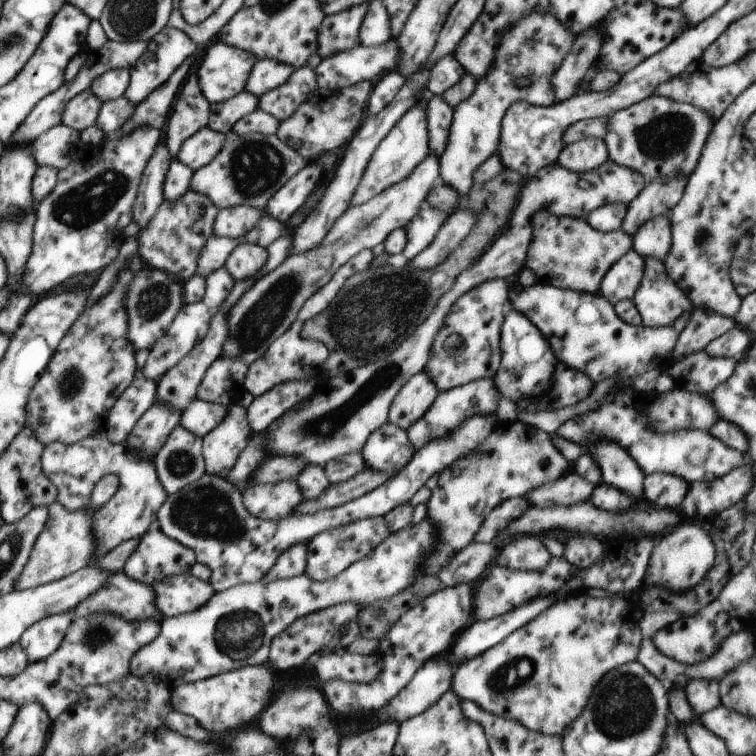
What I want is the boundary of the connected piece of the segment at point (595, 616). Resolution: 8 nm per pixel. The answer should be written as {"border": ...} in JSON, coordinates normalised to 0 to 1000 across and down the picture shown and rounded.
{"border":[[[772,783],[757,786],[718,807],[710,816],[681,833],[630,870],[611,874],[598,894],[598,913],[608,926],[627,926],[638,939],[685,952],[693,963],[743,975],[782,923],[786,907],[804,886],[839,876],[849,839],[844,823],[849,810],[823,791],[787,791]]]}

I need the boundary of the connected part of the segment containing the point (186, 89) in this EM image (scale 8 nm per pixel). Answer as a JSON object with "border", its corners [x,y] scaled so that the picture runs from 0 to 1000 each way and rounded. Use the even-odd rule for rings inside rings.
{"border":[[[255,95],[239,115],[221,159],[220,171],[216,173],[216,185],[222,193],[229,212],[246,183],[259,177],[265,169],[274,168],[276,155],[278,135],[272,132],[270,122],[265,119],[261,95]]]}

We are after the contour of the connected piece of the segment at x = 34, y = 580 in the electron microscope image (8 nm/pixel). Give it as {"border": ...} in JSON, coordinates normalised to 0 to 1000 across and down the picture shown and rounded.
{"border":[[[151,627],[138,630],[132,638],[127,640],[124,651],[122,651],[122,661],[116,661],[116,669],[111,669],[111,675],[101,675],[101,677],[90,676],[82,667],[73,663],[63,671],[65,683],[58,701],[48,718],[45,720],[40,742],[36,745],[30,759],[25,765],[25,770],[20,775],[20,780],[33,780],[57,775],[65,770],[81,767],[103,754],[111,753],[119,747],[122,738],[127,735],[127,709],[122,701],[122,683],[127,680],[127,675],[135,675],[132,669],[140,667],[151,651],[156,648],[156,632],[151,632]]]}

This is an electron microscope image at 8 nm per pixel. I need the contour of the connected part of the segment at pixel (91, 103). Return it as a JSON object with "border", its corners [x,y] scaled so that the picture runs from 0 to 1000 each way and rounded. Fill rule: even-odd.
{"border":[[[119,118],[111,119],[95,130],[95,134],[85,143],[81,163],[106,177],[107,173],[126,165],[135,138]]]}

